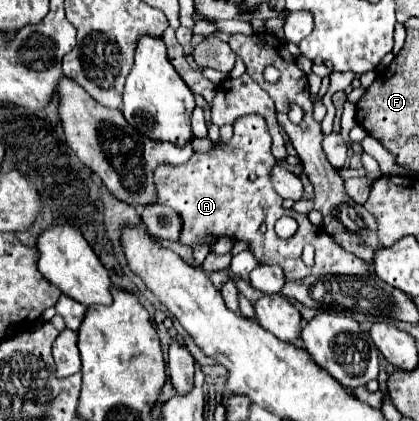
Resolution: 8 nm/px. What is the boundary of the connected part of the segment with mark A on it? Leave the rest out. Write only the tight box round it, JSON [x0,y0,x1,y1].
[154,114,370,280]

